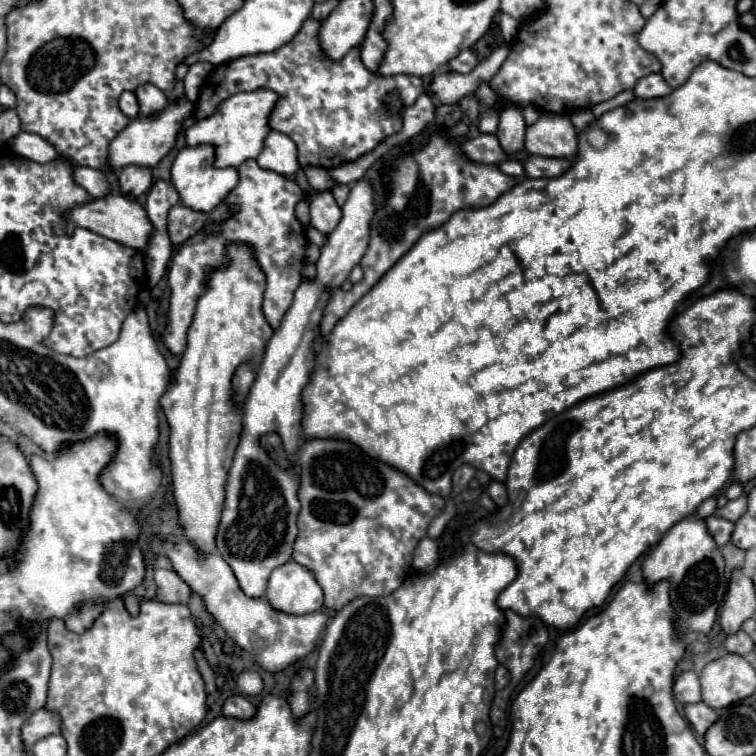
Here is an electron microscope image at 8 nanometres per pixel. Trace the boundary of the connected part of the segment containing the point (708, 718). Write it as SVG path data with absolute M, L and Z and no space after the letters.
M704 702L686 704L686 706L684 706L684 712L686 712L688 722L694 726L694 730L696 730L698 734L704 734L704 732L718 720L716 710L710 708L710 706L706 706Z

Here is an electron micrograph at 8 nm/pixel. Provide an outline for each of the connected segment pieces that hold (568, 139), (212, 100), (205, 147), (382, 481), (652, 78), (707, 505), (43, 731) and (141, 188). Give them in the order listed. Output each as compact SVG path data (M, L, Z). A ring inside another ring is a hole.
M554 112L540 114L538 122L526 130L526 152L536 156L546 156L546 158L576 158L578 134L570 118L554 114Z
M308 18L302 26L302 30L284 44L282 48L274 52L264 52L264 54L254 54L254 56L242 56L232 62L220 64L214 68L210 74L206 86L200 92L200 98L196 102L196 112L194 118L202 120L208 118L210 114L216 112L216 108L230 98L236 92L248 92L256 88L268 88L278 94L278 104L270 116L270 128L276 132L282 132L294 140L298 146L298 162L302 166L322 166L322 168L336 168L344 162L352 162L370 150L374 150L386 136L392 136L402 130L402 114L408 106L416 102L416 98L424 92L422 80L418 76L394 76L394 78L380 78L374 76L372 72L366 70L366 66L360 60L360 46L354 46L342 60L330 60L318 40L320 32L320 20ZM394 94L400 100L400 110L390 112L386 106L386 96Z
M200 144L200 146L186 146L178 152L174 164L172 164L172 184L180 194L180 202L192 210L210 212L220 202L226 200L226 196L236 188L238 184L238 170L228 168L216 168L214 166L214 146L212 144Z
M308 438L302 440L298 452L300 466L300 516L298 538L292 560L308 568L324 590L324 606L340 610L356 596L388 596L408 578L412 570L412 554L434 516L444 510L444 498L426 492L404 472L364 454L348 440Z
M648 74L640 78L638 84L634 86L636 98L662 98L662 96L668 96L670 92L672 88L660 74Z
M712 497L708 498L708 500L704 500L700 506L698 506L698 510L696 510L696 516L700 516L700 518L708 518L708 516L712 516L714 514L714 510L717 508L717 499Z
M46 708L34 712L22 728L22 740L26 744L26 748L30 748L34 742L38 742L40 738L44 738L46 734L58 734L62 726L62 720L56 712L50 712Z
M126 166L118 174L118 182L122 188L122 194L126 196L140 196L152 186L152 168L142 166Z

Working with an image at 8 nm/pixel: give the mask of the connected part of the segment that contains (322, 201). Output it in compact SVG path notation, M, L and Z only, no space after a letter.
M312 192L310 196L310 226L328 236L340 222L342 210L330 192Z

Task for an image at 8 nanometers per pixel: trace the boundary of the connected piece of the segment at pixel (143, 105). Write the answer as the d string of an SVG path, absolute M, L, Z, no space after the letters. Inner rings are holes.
M142 84L136 88L136 96L140 102L140 116L152 116L152 112L160 112L164 104L168 104L164 92L154 84Z

